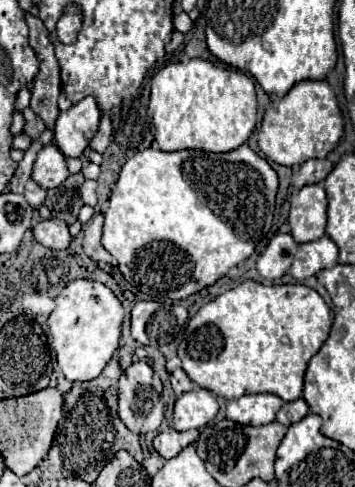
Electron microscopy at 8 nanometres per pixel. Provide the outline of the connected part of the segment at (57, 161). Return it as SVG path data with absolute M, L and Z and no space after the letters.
M54 143L42 147L32 169L32 179L36 179L36 185L42 189L54 189L62 185L66 177L68 177L66 157L56 149Z

